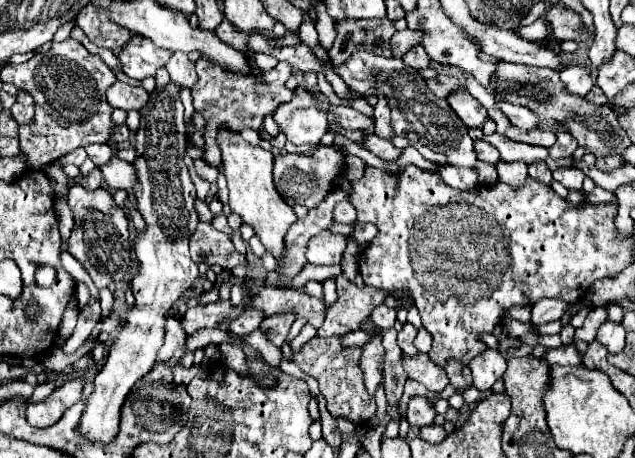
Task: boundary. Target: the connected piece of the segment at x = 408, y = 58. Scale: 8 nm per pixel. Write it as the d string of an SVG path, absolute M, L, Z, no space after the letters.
M423 46L413 48L413 52L407 52L407 54L403 56L403 60L405 60L411 68L417 68L417 70L423 70L423 68L429 68L429 66L431 66L431 58L429 58L429 54L423 50Z

